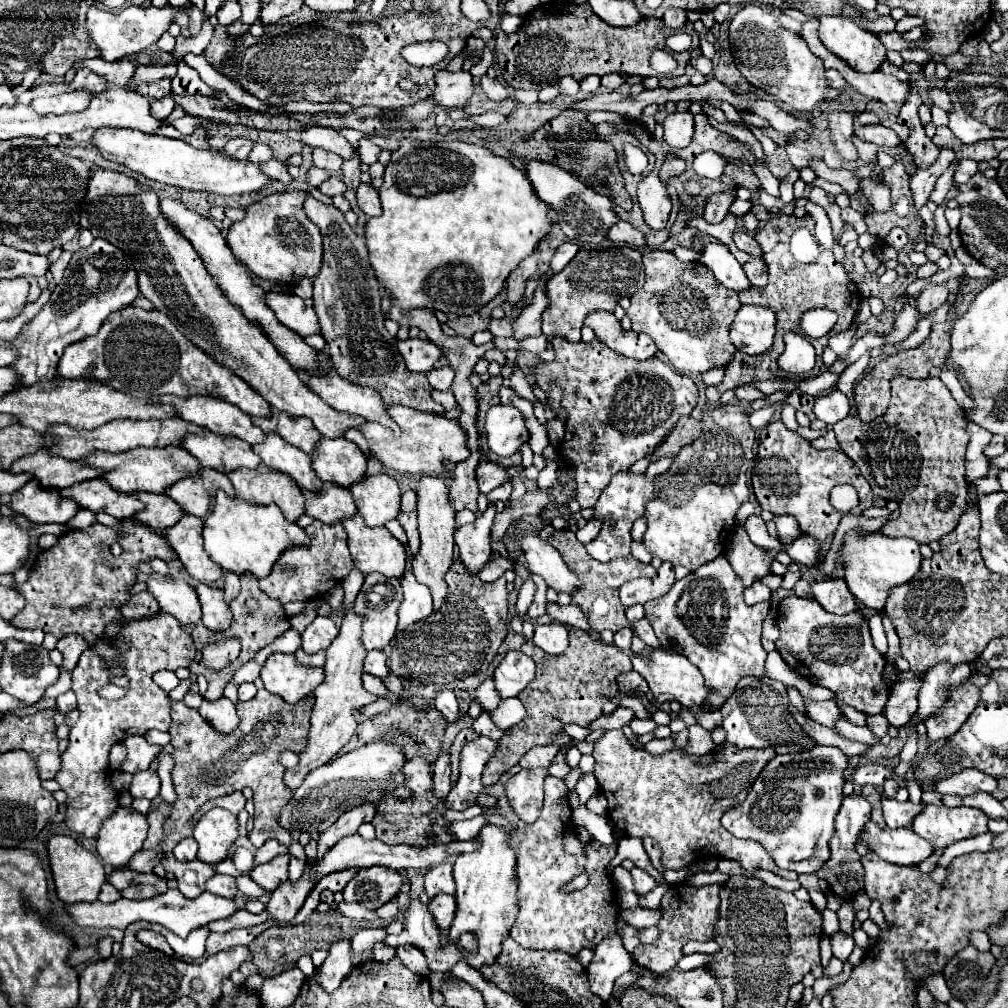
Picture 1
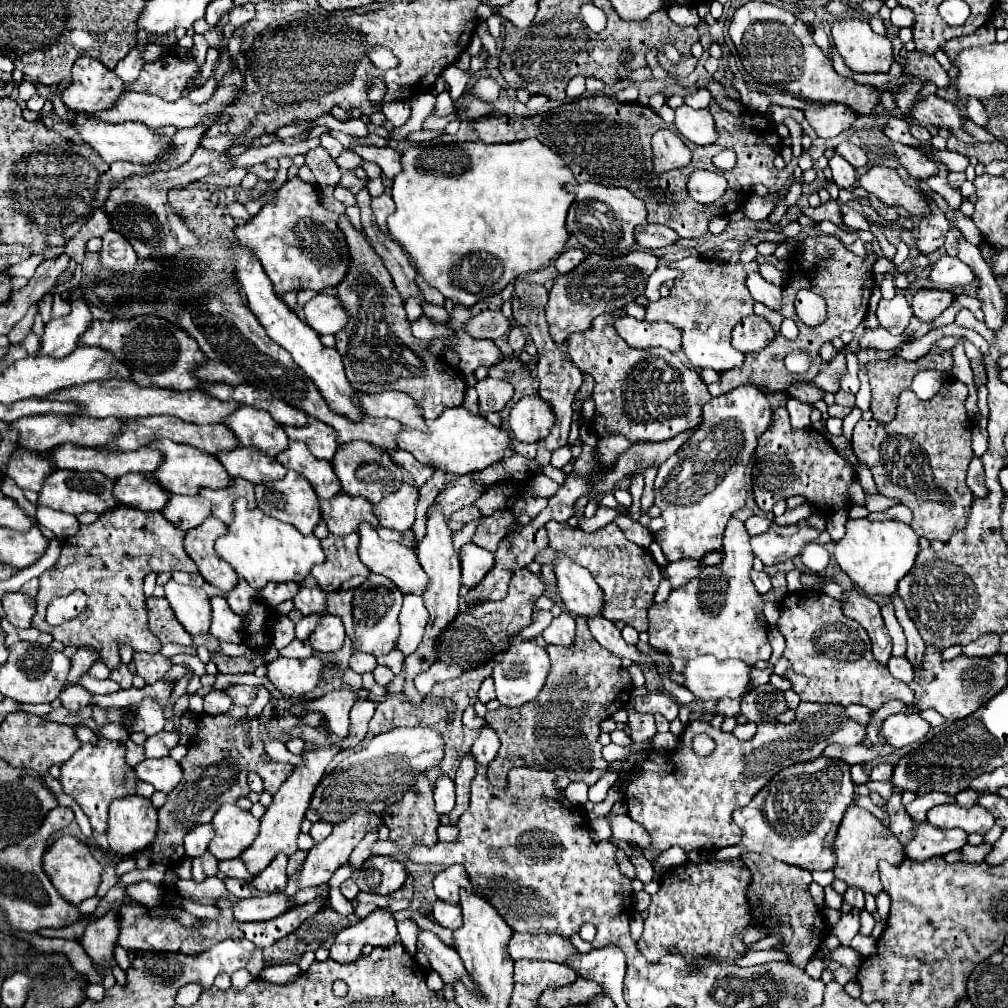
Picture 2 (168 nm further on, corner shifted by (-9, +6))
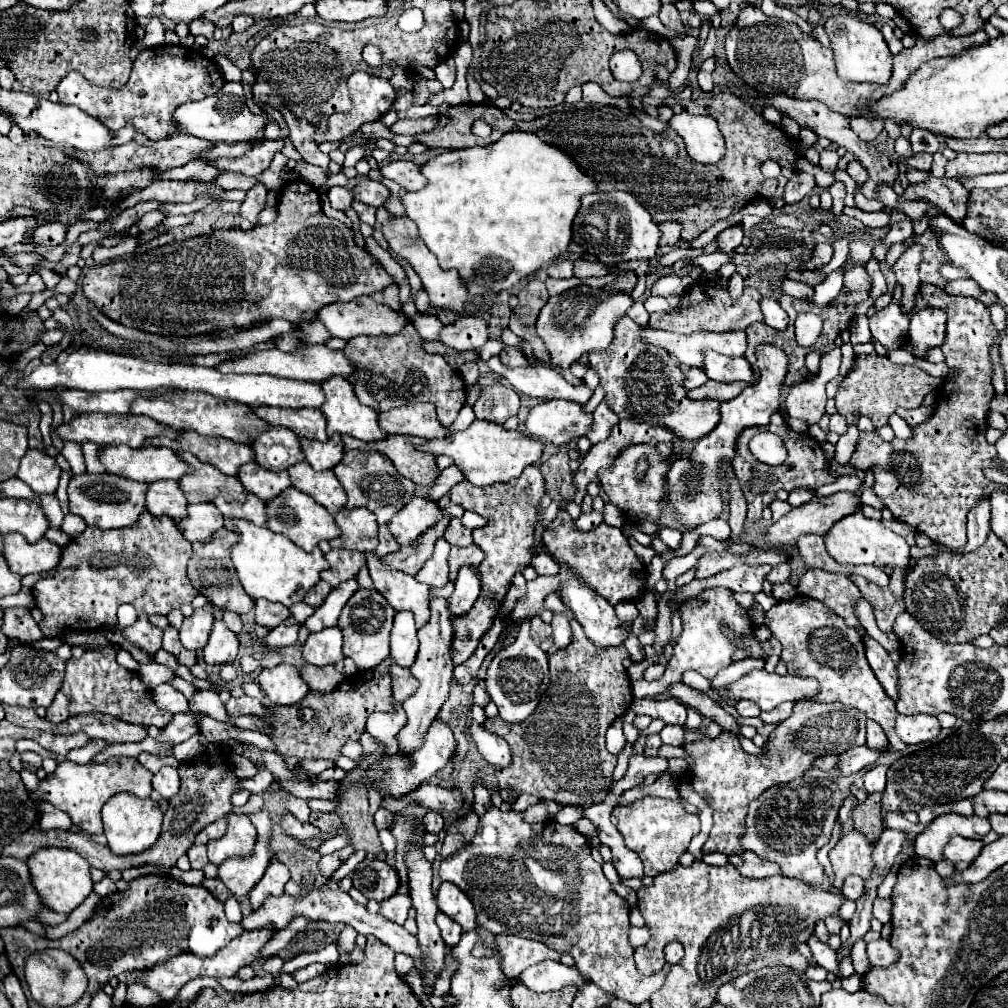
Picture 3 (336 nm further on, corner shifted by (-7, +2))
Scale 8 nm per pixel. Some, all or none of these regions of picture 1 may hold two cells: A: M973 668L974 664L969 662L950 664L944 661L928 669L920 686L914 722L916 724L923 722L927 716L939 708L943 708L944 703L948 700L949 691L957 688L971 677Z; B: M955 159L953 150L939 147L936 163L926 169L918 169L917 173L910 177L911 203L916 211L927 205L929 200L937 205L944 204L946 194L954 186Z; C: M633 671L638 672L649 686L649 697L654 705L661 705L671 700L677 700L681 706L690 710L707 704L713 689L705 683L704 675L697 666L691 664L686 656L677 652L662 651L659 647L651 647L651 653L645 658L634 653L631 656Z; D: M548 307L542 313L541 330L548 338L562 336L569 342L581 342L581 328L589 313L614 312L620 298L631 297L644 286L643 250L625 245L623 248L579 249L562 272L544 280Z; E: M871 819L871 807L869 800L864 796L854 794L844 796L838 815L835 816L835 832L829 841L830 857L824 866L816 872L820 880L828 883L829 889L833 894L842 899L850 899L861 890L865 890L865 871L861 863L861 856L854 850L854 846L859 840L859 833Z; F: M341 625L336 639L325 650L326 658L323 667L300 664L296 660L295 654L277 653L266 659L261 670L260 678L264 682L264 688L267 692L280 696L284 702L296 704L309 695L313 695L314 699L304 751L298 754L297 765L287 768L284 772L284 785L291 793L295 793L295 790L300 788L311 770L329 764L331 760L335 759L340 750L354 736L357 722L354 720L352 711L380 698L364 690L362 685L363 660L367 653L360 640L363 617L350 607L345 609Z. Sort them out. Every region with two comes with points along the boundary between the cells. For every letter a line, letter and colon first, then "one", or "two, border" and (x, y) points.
A: one
B: two, border (953, 160), (934, 185), (929, 199)
C: one
D: one
E: one
F: two, border (323, 667), (323, 679), (313, 689), (313, 694)

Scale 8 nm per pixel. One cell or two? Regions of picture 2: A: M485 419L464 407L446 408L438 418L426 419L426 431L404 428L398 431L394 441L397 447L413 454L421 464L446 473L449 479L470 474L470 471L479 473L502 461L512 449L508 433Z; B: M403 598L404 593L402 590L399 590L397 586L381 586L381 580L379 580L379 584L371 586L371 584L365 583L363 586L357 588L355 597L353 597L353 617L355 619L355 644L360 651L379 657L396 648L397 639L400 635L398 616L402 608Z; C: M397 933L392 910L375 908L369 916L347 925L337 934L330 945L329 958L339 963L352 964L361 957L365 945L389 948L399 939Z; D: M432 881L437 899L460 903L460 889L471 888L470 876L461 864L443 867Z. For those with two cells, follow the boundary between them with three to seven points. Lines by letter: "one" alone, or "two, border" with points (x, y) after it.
A: one
B: one
C: one
D: one

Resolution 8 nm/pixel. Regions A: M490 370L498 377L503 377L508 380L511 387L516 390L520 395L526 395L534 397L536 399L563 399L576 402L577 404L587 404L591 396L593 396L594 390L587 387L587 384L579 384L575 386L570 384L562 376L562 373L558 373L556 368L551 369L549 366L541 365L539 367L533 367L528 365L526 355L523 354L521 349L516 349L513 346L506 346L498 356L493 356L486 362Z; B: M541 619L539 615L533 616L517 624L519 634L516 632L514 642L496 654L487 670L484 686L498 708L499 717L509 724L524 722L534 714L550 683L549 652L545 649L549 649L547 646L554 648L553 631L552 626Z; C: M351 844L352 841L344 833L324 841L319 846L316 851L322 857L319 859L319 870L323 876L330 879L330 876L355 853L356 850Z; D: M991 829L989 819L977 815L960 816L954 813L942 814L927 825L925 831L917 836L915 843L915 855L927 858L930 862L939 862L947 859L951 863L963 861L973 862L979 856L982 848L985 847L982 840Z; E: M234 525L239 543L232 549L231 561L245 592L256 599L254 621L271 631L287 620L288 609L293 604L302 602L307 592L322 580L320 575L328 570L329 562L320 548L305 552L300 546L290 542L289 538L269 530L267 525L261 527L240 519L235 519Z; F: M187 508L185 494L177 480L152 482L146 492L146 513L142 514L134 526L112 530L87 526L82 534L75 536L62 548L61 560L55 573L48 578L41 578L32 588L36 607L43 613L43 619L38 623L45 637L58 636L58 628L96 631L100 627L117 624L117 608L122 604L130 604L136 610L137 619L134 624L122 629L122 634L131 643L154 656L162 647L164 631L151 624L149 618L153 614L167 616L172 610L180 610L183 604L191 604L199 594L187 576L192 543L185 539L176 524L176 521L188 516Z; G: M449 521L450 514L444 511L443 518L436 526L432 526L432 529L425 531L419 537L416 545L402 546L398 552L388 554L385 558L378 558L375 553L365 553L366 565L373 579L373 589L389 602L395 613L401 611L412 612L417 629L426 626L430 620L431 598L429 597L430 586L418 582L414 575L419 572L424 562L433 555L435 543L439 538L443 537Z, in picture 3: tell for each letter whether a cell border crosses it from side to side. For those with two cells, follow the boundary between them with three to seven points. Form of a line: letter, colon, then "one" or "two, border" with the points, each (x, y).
A: two, border (499, 355), (499, 359), (507, 366), (527, 365)
B: two, border (529, 620), (530, 639), (536, 645), (545, 648)
C: two, border (350, 845), (346, 844), (342, 848), (321, 856)
D: two, border (980, 840), (978, 838), (954, 835), (943, 847), (944, 858)
E: two, border (256, 599), (264, 598), (269, 601), (279, 602), (288, 608)
F: two, border (146, 511), (154, 515), (166, 515), (176, 520)
G: two, border (382, 558), (381, 560), (388, 565), (413, 576)

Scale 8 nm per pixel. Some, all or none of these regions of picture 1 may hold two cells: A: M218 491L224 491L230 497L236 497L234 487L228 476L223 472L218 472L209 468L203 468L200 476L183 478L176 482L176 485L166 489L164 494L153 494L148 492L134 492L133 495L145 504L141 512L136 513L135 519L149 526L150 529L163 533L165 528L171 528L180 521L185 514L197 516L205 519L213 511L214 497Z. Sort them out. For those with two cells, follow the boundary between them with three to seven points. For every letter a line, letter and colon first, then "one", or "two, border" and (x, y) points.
A: two, border (164, 493), (171, 497), (187, 513)

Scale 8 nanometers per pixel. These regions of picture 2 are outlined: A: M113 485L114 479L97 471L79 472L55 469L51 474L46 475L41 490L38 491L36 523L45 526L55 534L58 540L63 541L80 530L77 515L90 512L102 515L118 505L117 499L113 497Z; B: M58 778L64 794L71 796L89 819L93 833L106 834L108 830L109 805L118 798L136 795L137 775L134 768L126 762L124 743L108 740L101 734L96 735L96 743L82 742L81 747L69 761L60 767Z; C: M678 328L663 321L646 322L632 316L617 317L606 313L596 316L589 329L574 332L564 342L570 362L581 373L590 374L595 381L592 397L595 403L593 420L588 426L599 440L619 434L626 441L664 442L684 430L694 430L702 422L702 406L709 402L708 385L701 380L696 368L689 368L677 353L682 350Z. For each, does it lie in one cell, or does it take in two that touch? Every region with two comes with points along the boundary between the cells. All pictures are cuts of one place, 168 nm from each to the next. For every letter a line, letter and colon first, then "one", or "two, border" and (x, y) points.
A: two, border (37, 507), (51, 507), (76, 515)
B: one
C: two, border (618, 317), (612, 324), (612, 327), (632, 347), (661, 347), (676, 353)

